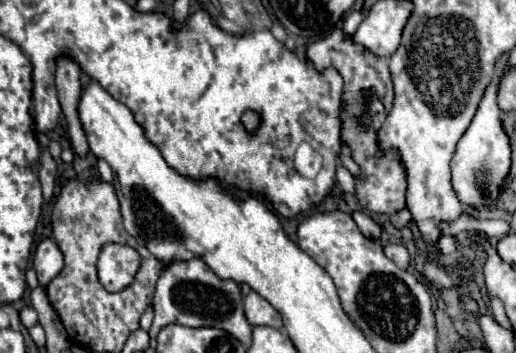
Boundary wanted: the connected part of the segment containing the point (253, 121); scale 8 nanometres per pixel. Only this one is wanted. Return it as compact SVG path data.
M244 112L240 122L244 124L246 132L256 132L256 128L260 126L260 114L258 112Z

